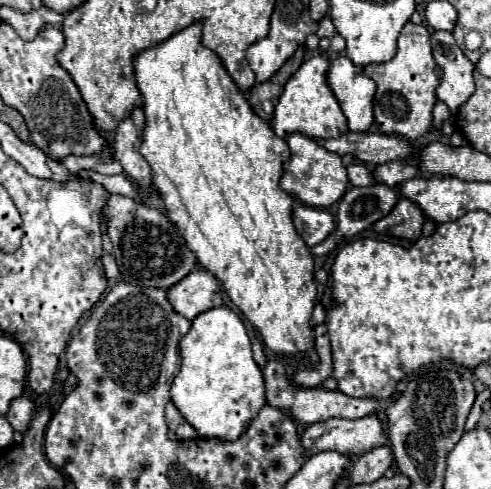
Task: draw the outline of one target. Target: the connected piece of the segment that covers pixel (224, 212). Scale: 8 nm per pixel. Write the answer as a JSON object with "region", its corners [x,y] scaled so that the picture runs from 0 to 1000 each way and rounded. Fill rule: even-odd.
{"region":[[[395,47],[395,51],[387,51],[387,55],[379,55],[379,59],[363,63],[363,67],[354,67],[334,88],[289,104],[273,121],[277,170],[281,170],[281,182],[285,182],[289,198],[293,198],[293,231],[297,231],[297,264],[293,264],[293,288],[289,288],[285,313],[301,329],[301,337],[310,342],[314,378],[318,378],[318,387],[326,391],[326,399],[334,407],[334,423],[338,423],[342,440],[350,444],[350,452],[358,456],[358,464],[375,476],[383,509],[391,509],[391,517],[399,521],[403,538],[420,554],[436,558],[448,571],[448,579],[460,591],[460,599],[473,611],[473,620],[525,673],[525,681],[534,685],[538,706],[550,718],[558,718],[562,726],[599,726],[599,730],[611,730],[611,738],[623,751],[640,751],[644,738],[648,738],[644,734],[644,714],[640,714],[640,673],[631,665],[640,620],[644,620],[644,603],[648,603],[644,579],[640,579],[640,526],[635,526],[635,513],[627,509],[627,501],[619,497],[619,489],[603,476],[599,456],[595,456],[595,436],[599,436],[599,411],[603,411],[603,403],[595,395],[582,395],[570,382],[570,366],[578,358],[578,333],[591,325],[591,305],[587,305],[587,297],[582,297],[578,284],[562,280],[562,272],[554,268],[554,260],[546,252],[538,252],[530,239],[521,239],[521,231],[513,231],[513,219],[505,215],[501,198],[481,182],[477,166],[468,162],[468,153],[452,137],[452,129],[440,117],[440,108],[432,108],[428,100],[411,96],[407,72],[411,72],[407,47]]]}

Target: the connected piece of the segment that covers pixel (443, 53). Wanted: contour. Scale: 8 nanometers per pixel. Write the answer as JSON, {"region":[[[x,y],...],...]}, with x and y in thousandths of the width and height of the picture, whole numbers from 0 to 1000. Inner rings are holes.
{"region":[[[880,63],[880,108],[888,129],[904,145],[888,194],[896,207],[912,215],[921,231],[929,231],[937,215],[945,215],[965,190],[965,162],[961,162],[965,133],[929,92],[921,67]]]}

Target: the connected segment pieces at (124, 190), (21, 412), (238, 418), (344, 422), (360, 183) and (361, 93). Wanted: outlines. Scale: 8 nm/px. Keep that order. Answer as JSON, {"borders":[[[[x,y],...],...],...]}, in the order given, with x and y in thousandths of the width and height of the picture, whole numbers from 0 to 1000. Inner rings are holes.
{"borders":[[[[167,346],[167,350],[159,350],[159,358],[183,362],[187,370],[212,378],[212,387],[224,391],[224,395],[232,395],[232,399],[261,399],[261,403],[277,403],[277,407],[281,407],[277,387],[273,387],[273,378],[261,370],[257,358],[228,358],[228,362],[220,362],[220,358],[208,358],[208,354],[191,350],[191,346]]],[[[41,812],[41,816],[24,820],[24,836],[16,840],[12,857],[20,861],[29,881],[49,890],[57,881],[57,873],[61,873],[61,861],[69,857],[69,840],[73,840],[69,824],[57,812]]],[[[464,628],[424,632],[407,640],[391,656],[387,677],[367,697],[367,730],[371,730],[367,759],[354,771],[354,783],[346,791],[350,824],[367,836],[375,857],[403,881],[407,894],[420,894],[420,898],[440,894],[440,898],[464,898],[464,902],[477,902],[481,894],[489,894],[505,861],[521,853],[521,845],[542,828],[538,771],[534,771],[530,751],[513,734],[509,689],[501,681],[501,669],[489,644]]],[[[745,849],[737,857],[664,857],[660,865],[640,865],[623,873],[615,890],[615,910],[627,930],[644,930],[652,922],[668,918],[692,918],[692,926],[725,926],[725,935],[749,926],[762,914],[774,914],[786,906],[786,890],[778,877],[778,865],[766,849]]],[[[713,337],[709,342],[709,366],[721,382],[758,382],[770,374],[745,337]]],[[[709,117],[680,121],[668,141],[668,170],[680,186],[713,268],[749,268],[762,252],[758,202],[766,170],[737,149]]]]}

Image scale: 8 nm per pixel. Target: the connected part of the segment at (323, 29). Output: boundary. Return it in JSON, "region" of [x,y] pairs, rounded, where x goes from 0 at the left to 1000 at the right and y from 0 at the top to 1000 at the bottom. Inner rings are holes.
{"region":[[[664,31],[656,43],[652,43],[652,59],[644,63],[644,72],[656,80],[656,76],[680,76],[684,72],[684,55],[676,47],[676,35]]]}

